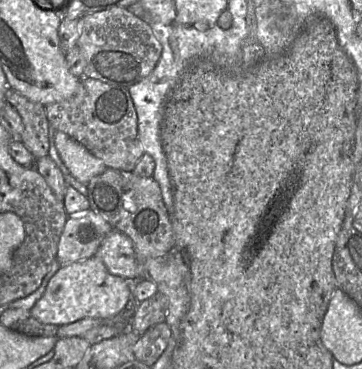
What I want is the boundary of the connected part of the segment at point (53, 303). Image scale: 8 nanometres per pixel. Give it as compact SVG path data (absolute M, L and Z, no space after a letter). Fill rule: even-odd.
M92 256L85 260L61 266L50 279L44 294L29 311L39 322L62 326L83 318L112 318L123 311L132 299L132 283L111 274L97 256Z

